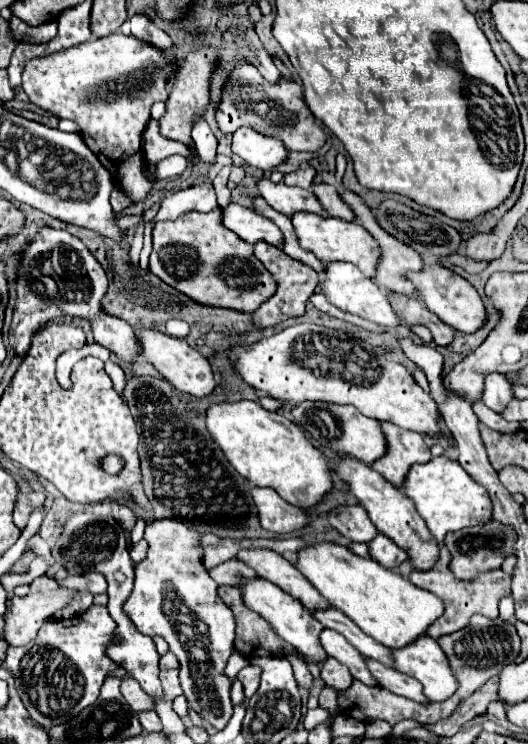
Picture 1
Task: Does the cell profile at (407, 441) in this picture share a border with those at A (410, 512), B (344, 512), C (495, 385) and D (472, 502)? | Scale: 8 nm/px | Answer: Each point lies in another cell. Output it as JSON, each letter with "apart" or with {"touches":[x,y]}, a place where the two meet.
{"A":{"touches":[385,478]},"B":"apart","C":"apart","D":{"touches":[411,466]}}

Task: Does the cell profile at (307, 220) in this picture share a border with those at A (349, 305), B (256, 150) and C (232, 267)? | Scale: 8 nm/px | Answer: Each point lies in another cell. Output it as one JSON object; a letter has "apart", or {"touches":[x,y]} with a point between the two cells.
{"A":{"touches":[353,265]},"B":"apart","C":"apart"}

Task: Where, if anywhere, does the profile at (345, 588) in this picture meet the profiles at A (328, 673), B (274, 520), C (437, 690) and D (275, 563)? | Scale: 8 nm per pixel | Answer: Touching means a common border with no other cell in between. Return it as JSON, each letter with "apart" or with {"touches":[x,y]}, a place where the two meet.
{"A":"apart","B":"apart","C":{"touches":[410,643]},"D":{"touches":[311,584]}}

